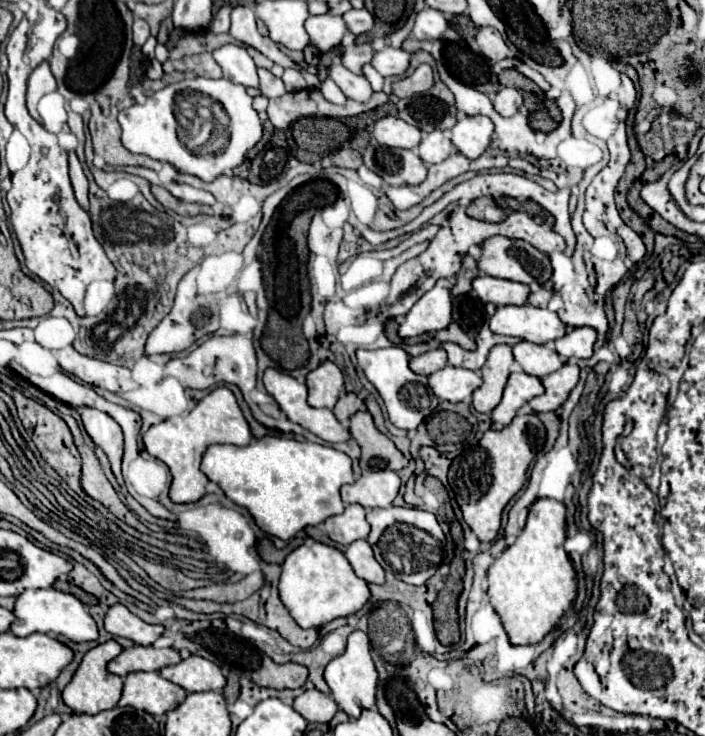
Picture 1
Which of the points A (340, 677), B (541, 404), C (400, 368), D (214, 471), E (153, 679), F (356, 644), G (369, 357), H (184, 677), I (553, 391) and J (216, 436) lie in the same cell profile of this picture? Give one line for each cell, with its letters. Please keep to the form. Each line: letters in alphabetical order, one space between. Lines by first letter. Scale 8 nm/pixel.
A F
B I
C G
D
E
H
J

